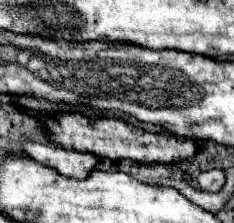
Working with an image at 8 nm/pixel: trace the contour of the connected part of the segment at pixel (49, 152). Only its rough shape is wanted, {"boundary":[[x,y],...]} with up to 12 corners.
{"boundary":[[22,139],[22,149],[58,173],[84,179],[96,155]]}

